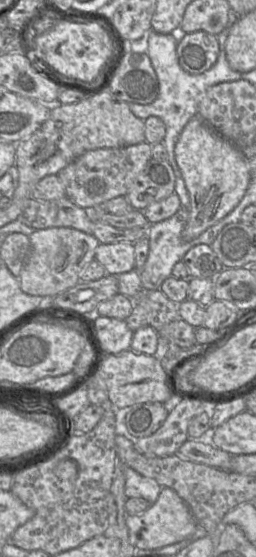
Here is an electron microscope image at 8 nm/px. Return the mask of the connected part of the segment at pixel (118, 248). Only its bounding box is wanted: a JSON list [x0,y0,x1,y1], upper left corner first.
[95,242,135,275]

